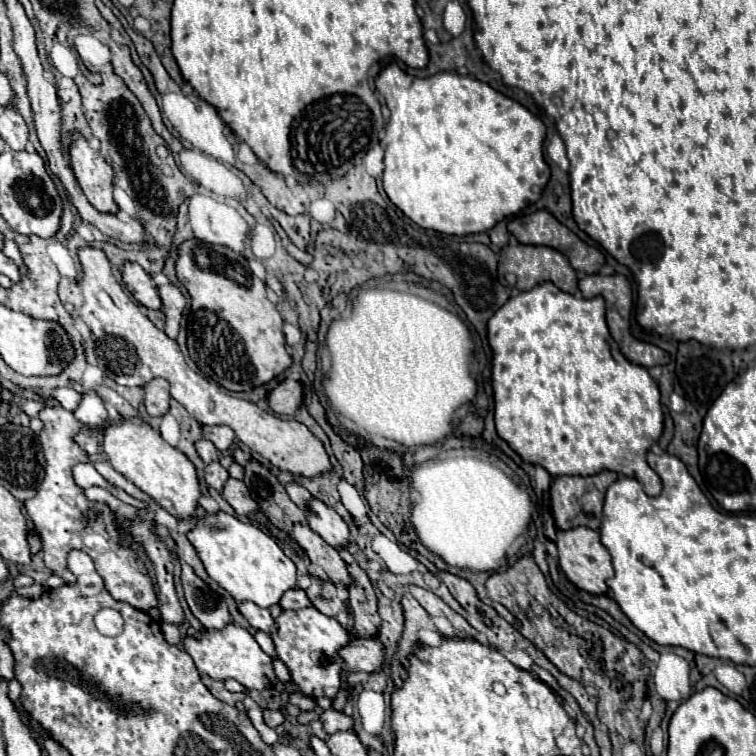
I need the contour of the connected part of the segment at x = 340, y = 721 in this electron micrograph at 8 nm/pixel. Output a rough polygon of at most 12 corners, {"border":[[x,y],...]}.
{"border":[[326,709],[320,715],[328,735],[352,729],[352,717]]}

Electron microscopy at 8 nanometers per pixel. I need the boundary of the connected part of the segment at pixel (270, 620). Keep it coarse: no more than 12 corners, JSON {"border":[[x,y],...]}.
{"border":[[250,601],[238,603],[238,611],[254,629],[274,631],[268,609]]}

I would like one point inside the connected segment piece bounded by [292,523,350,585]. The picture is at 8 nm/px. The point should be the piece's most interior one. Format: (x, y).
(321, 554)

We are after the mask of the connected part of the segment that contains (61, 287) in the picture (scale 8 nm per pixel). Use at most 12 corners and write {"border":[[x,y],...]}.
{"border":[[100,247],[58,295],[90,365],[154,377],[200,425],[228,425],[292,475],[330,469],[306,425],[232,397],[186,365],[112,277]]}

